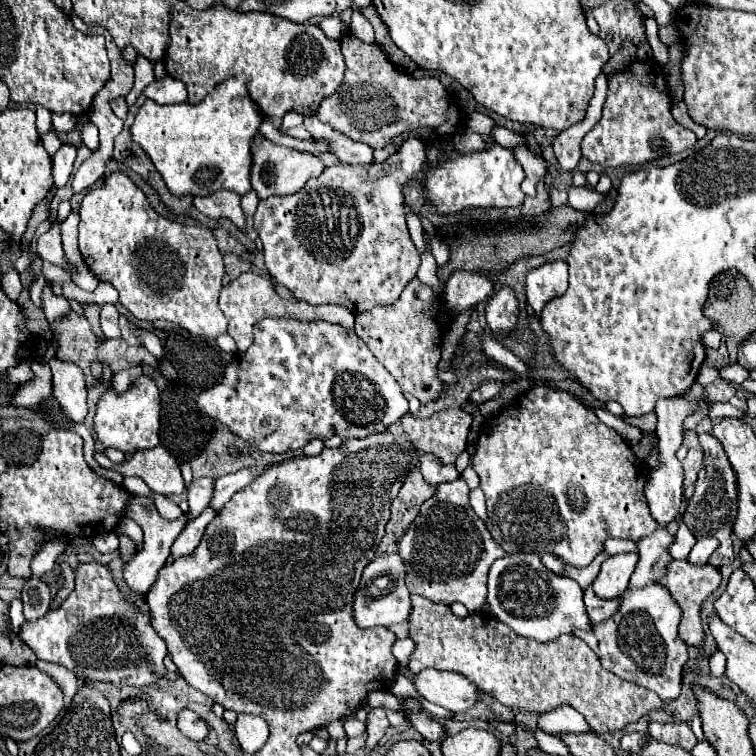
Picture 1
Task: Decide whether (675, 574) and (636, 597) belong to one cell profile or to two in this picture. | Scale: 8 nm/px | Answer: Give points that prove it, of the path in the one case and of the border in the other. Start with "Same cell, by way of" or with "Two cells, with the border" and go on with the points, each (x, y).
Two cells, with the border (656, 583), (668, 589), (674, 602), (680, 607), (681, 620), (678, 626), (678, 634), (688, 646)

